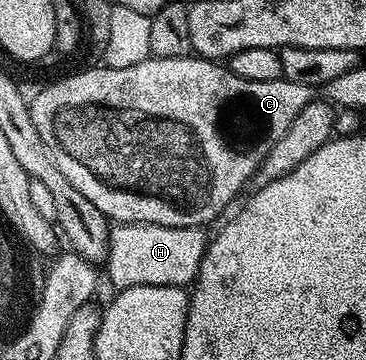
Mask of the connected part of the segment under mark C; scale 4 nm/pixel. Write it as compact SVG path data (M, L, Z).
M183 57L181 59L156 59L148 58L140 61L140 65L128 65L128 69L112 69L105 65L90 67L87 71L78 71L51 87L46 87L35 99L29 100L32 125L36 127L36 133L40 133L40 141L48 149L56 169L80 189L96 209L106 216L107 220L114 223L151 223L152 225L164 225L165 227L200 227L205 228L238 194L242 186L249 179L257 176L258 168L268 157L272 145L288 133L288 125L296 121L296 113L304 109L312 101L312 88L308 84L296 84L284 78L276 81L248 81L244 77L236 77L229 66L213 59L201 57Z

